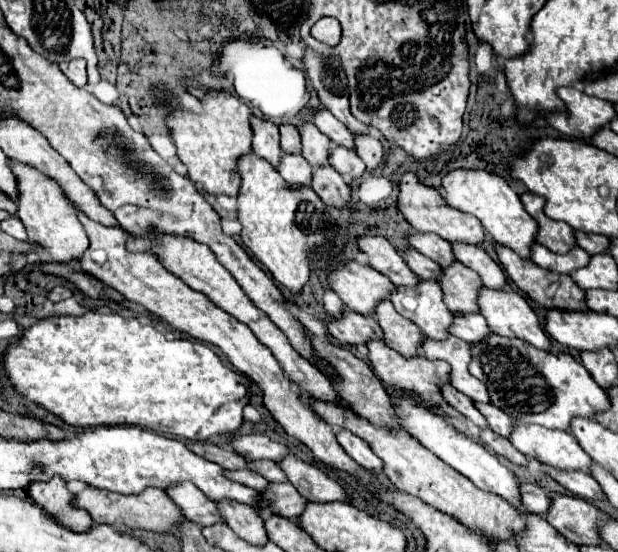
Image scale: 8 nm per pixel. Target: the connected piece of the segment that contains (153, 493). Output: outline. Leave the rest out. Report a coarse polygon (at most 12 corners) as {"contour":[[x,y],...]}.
{"contour":[[158,488],[74,494],[94,522],[174,534],[182,512]]}

